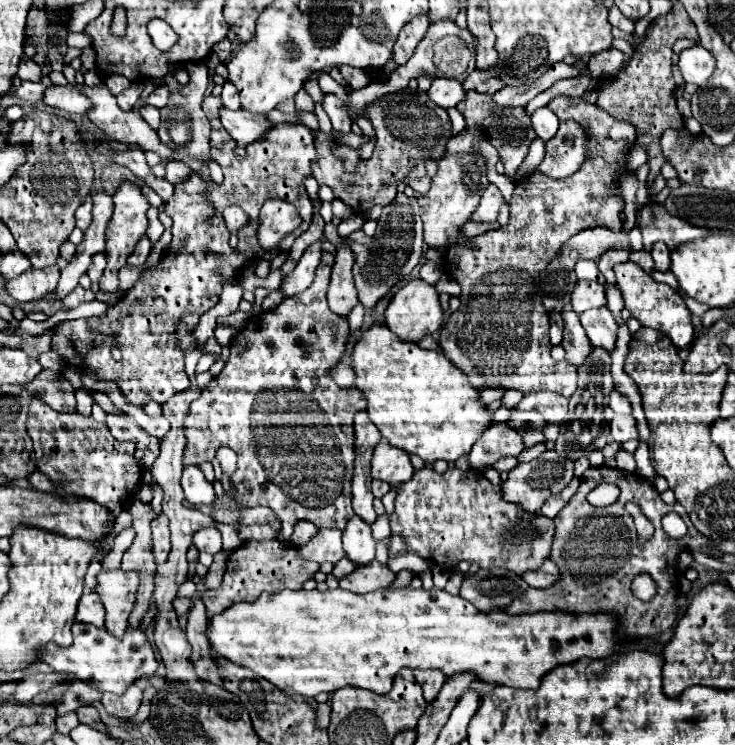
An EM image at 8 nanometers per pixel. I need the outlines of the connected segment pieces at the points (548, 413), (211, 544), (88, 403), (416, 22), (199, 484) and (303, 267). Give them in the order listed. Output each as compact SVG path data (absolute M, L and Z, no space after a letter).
M535 392L523 396L517 410L539 410L547 424L563 424L567 416L567 398L555 392Z
M203 528L193 536L193 544L199 548L199 552L217 554L223 550L221 546L221 532L217 528Z
M77 392L77 412L83 416L91 416L93 398L87 392Z
M425 12L425 14L415 16L407 26L403 26L403 30L399 32L399 38L397 38L397 42L395 42L393 58L391 58L397 66L401 66L403 62L407 62L407 60L413 56L417 44L419 44L419 42L423 40L423 36L427 34L427 26L429 26L429 24L431 24L431 22L429 22L429 14Z
M185 466L183 468L181 486L185 490L185 498L193 506L205 506L205 504L213 504L215 502L213 484L205 480L203 472L197 466Z
M315 242L309 250L305 250L305 254L299 260L299 264L295 266L295 270L291 274L287 274L287 278L283 280L283 284L281 284L283 298L301 294L305 288L309 288L319 262L321 262L321 242Z

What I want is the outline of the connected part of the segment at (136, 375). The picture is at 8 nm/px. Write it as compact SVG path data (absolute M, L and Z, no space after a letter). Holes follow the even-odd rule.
M207 94L203 100L203 112L211 120L211 158L221 166L225 178L221 184L203 182L203 178L193 172L185 182L175 186L175 194L165 208L165 212L173 218L173 240L161 262L141 274L137 282L137 286L143 288L143 298L139 296L141 302L115 304L101 318L67 320L53 330L51 350L57 352L69 366L79 370L91 370L93 330L93 338L99 342L95 344L97 376L101 380L115 382L117 390L133 406L145 406L147 402L163 404L173 394L189 388L183 356L187 350L197 348L197 340L193 330L187 326L181 328L181 324L185 324L189 316L199 318L217 304L221 296L219 278L235 280L241 276L239 272L249 262L249 256L265 252L275 254L287 244L281 242L275 250L263 250L263 246L259 246L259 240L253 234L253 222L257 222L261 206L271 198L283 198L285 202L291 202L301 216L301 226L293 232L293 238L297 232L305 232L313 218L313 208L303 186L303 180L311 174L311 164L317 158L311 130L299 124L277 124L273 130L263 134L263 138L241 148L233 138L227 136L223 124L219 122L219 102L219 98ZM231 204L241 206L251 216L251 224L237 232L237 246L229 244L231 234L221 218L221 212ZM109 338L121 348L121 362L111 358L111 350L103 350Z

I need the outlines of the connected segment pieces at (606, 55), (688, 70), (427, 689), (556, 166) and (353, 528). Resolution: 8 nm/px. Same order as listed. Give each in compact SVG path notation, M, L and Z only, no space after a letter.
M609 48L607 52L599 52L597 56L591 56L589 70L591 70L593 80L611 78L611 74L623 64L623 60L625 60L625 54L615 48Z
M701 44L683 50L679 54L679 62L677 64L679 64L681 72L683 72L685 82L693 82L697 86L707 82L707 78L715 70L715 58Z
M415 670L413 672L417 682L421 684L423 688L423 694L425 694L425 700L427 702L433 702L445 682L445 676L439 672L439 670Z
M561 122L559 132L547 142L545 158L535 168L549 178L565 178L575 174L585 160L585 132L575 122Z
M353 516L343 532L343 550L353 564L369 564L375 558L375 540L371 536L371 526L365 524L361 518Z

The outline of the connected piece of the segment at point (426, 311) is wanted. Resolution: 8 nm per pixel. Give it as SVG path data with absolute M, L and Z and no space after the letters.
M411 280L407 282L389 302L387 310L385 310L385 324L391 332L395 332L401 340L409 340L409 342L419 342L423 336L433 334L437 330L443 328L445 322L445 314L443 308L439 304L439 294L435 290L435 286L429 286L423 280Z

